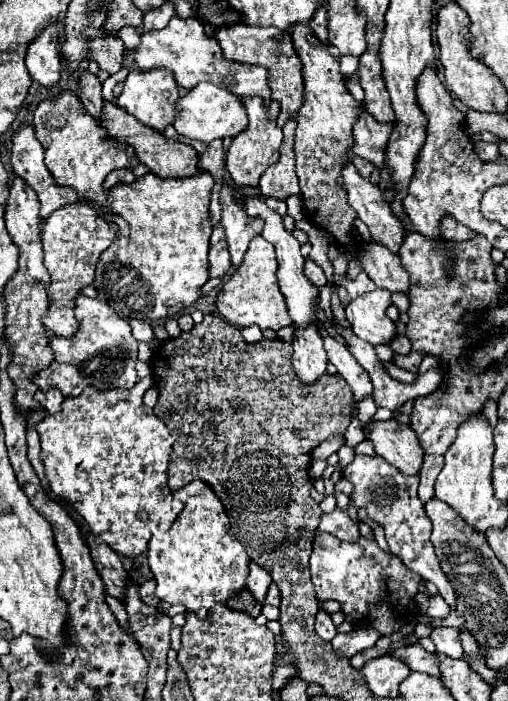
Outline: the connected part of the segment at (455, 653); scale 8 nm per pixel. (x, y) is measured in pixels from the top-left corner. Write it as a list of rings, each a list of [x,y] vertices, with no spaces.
[[[435,628],[431,632],[431,640],[437,646],[437,652],[449,656],[449,658],[461,658],[463,656],[463,646],[459,638],[459,628]]]

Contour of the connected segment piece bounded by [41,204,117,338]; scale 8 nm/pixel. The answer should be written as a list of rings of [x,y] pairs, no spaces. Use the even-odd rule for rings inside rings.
[[[63,206],[55,210],[41,228],[45,268],[49,272],[49,314],[45,316],[45,326],[55,336],[71,338],[79,330],[79,320],[75,318],[75,298],[79,292],[95,280],[95,266],[99,256],[111,246],[117,236],[117,224],[107,222],[91,206]]]

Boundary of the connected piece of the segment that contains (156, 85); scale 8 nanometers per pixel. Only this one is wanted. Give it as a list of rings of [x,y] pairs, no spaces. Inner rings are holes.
[[[155,68],[149,72],[133,70],[123,82],[123,92],[117,98],[117,106],[121,106],[127,114],[133,114],[145,126],[163,132],[167,124],[173,124],[173,118],[177,114],[177,108],[175,108],[177,100],[179,100],[179,86],[171,70],[165,70],[165,68]]]

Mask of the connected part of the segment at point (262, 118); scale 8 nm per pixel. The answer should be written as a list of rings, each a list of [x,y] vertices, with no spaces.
[[[243,98],[243,106],[247,110],[247,118],[249,118],[249,128],[245,130],[245,134],[239,134],[233,142],[231,148],[227,152],[227,170],[233,178],[233,182],[237,186],[249,186],[249,188],[259,188],[259,178],[261,174],[277,162],[279,158],[279,146],[283,140],[283,132],[277,128],[275,120],[279,114],[279,104],[275,100],[271,100],[269,106],[265,106],[261,102],[261,98]]]

